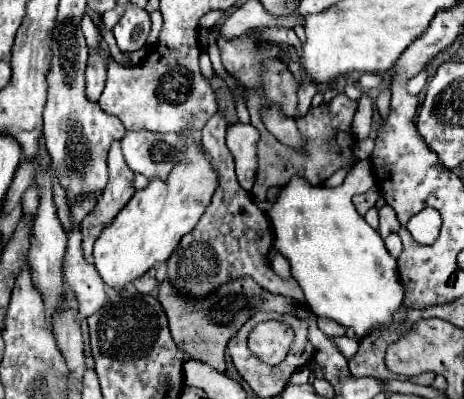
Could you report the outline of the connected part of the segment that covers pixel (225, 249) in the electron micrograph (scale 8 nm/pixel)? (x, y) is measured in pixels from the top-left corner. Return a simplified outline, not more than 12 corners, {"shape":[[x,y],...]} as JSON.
{"shape":[[228,121],[202,129],[218,189],[168,259],[168,281],[204,297],[236,277],[302,303],[268,265],[272,229],[238,185]]}

